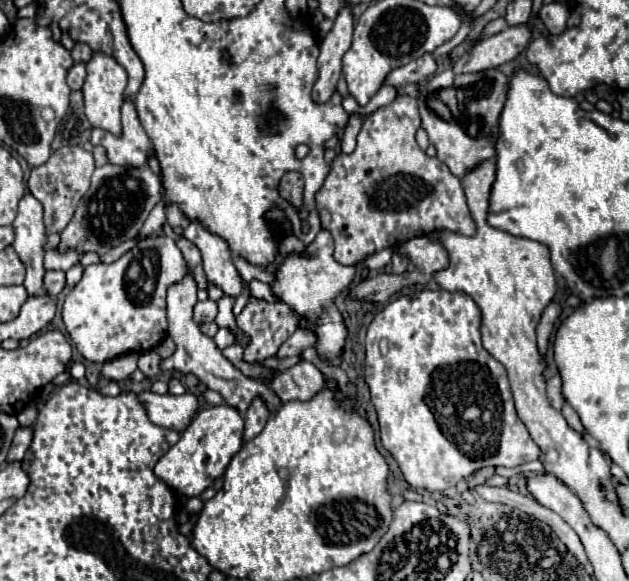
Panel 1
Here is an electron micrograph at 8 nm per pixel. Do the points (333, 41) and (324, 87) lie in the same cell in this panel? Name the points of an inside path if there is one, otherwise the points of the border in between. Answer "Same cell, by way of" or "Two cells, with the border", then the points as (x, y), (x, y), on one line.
Same cell, by way of (333, 66), (327, 74)

